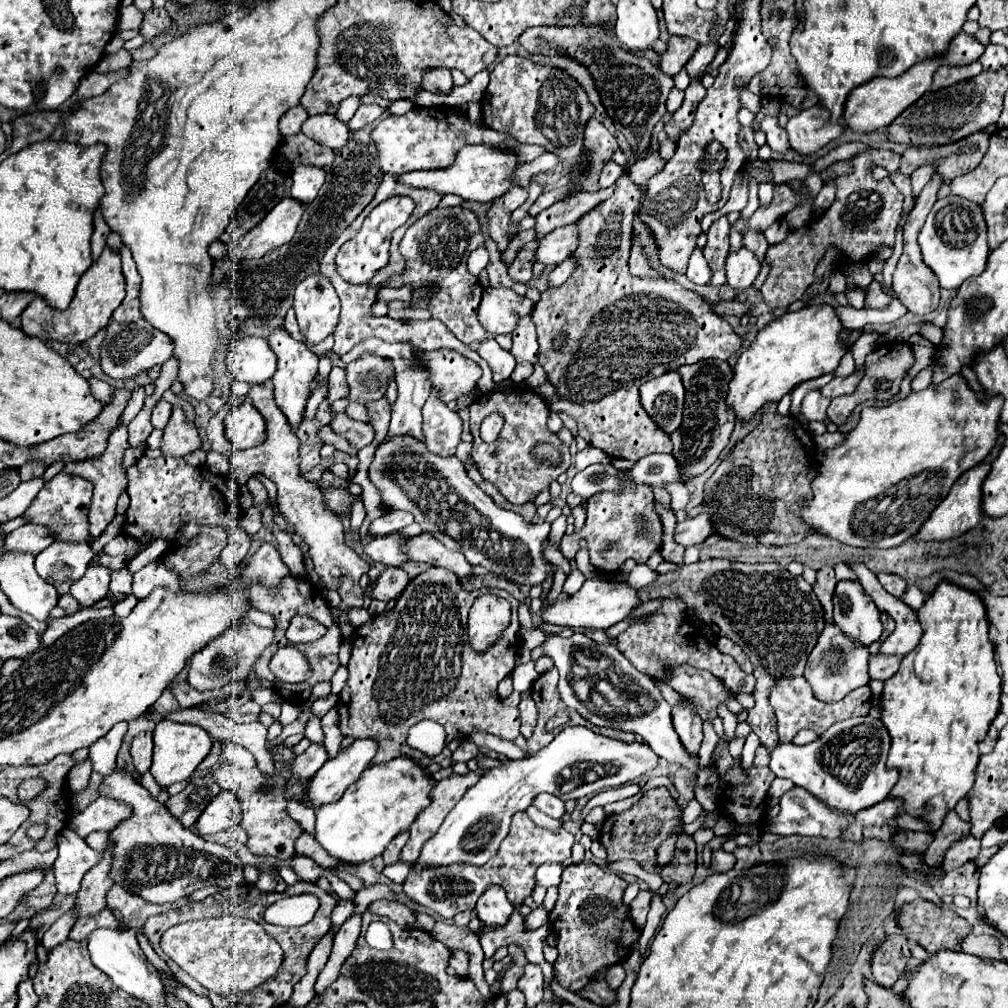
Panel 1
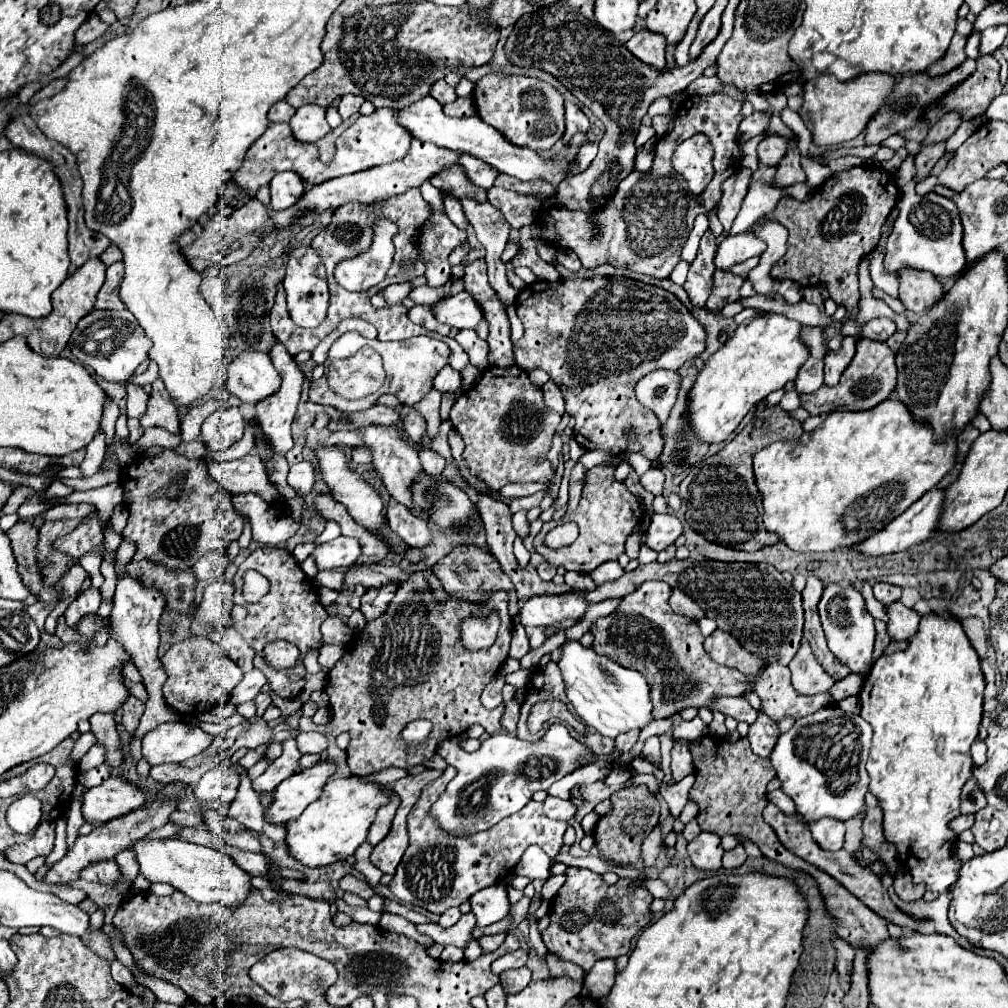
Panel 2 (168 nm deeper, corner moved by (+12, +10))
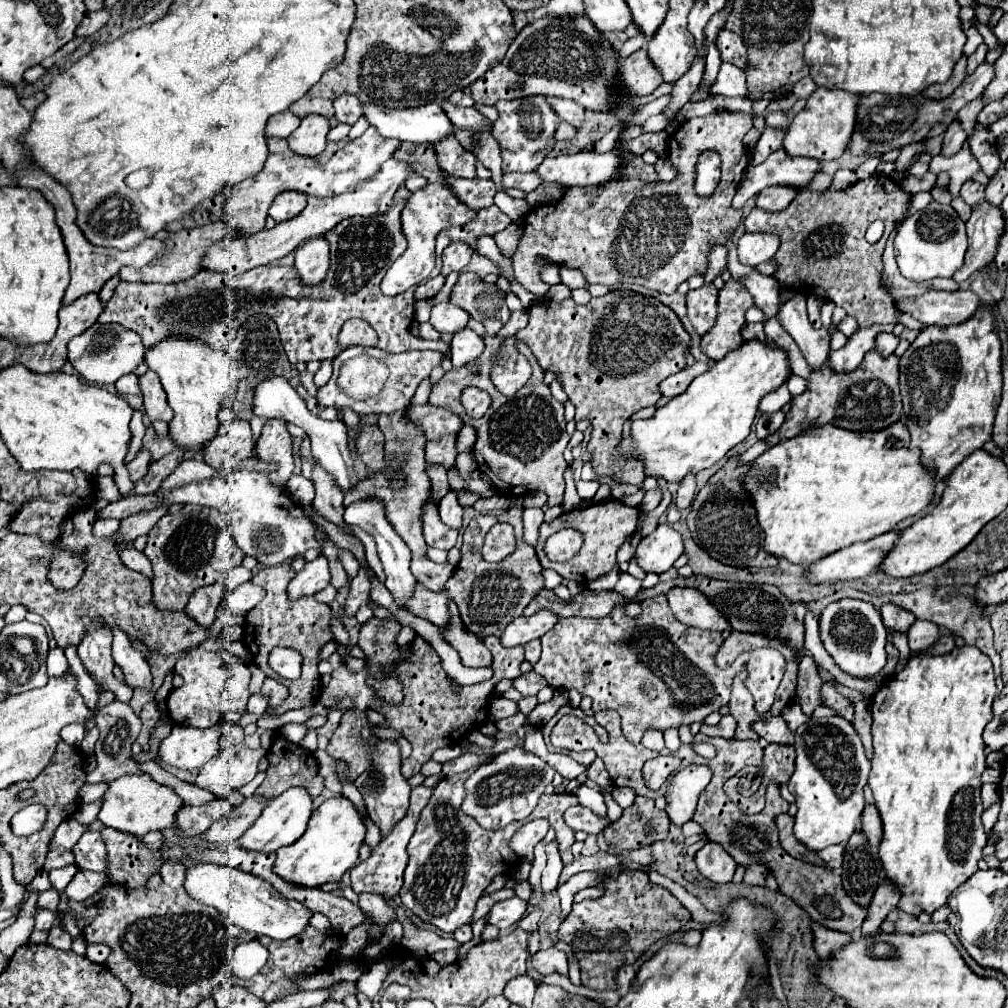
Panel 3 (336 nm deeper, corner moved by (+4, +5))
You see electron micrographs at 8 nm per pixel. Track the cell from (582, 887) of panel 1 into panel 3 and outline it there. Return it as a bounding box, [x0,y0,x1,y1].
[557,871,691,991]

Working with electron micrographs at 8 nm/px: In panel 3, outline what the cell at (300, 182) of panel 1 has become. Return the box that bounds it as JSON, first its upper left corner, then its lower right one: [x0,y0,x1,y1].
[269,191,307,223]

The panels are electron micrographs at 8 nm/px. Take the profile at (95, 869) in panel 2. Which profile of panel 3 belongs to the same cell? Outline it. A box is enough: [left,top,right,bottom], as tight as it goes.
[73,831,107,873]

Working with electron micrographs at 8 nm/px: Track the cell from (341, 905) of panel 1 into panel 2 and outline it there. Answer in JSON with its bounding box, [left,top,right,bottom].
[337,900,381,926]

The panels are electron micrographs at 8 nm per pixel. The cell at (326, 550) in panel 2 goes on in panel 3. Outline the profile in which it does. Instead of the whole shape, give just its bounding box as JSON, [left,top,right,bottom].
[287,555,331,599]

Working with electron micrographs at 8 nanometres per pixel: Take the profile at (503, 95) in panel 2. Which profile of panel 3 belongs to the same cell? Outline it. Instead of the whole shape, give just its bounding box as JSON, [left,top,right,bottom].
[493,95,561,173]

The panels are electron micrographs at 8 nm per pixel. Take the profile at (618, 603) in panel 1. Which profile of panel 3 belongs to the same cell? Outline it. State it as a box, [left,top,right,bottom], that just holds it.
[499,609,559,647]

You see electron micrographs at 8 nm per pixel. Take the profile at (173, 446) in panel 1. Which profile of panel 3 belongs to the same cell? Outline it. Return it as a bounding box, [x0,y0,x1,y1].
[141,371,173,423]

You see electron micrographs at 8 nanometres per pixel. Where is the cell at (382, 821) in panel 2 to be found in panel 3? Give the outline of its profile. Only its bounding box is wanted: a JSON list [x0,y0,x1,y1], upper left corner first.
[355,741,409,837]

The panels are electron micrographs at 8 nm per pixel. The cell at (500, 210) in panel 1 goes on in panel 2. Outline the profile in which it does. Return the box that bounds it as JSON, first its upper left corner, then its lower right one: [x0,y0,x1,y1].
[429,166,487,202]

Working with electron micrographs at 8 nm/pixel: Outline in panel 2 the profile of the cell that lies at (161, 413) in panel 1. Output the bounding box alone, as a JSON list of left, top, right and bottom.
[125,382,149,418]

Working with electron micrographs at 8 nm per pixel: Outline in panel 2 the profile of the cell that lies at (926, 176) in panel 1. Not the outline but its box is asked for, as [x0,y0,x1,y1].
[923,112,961,146]

